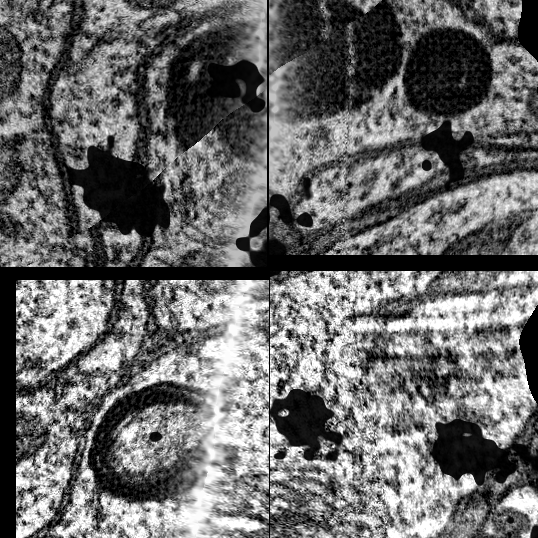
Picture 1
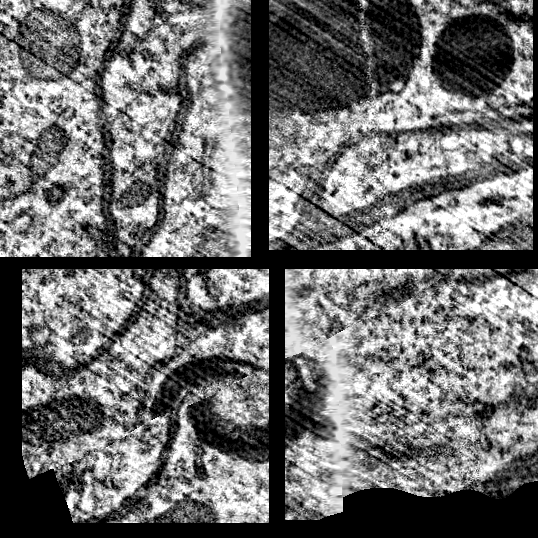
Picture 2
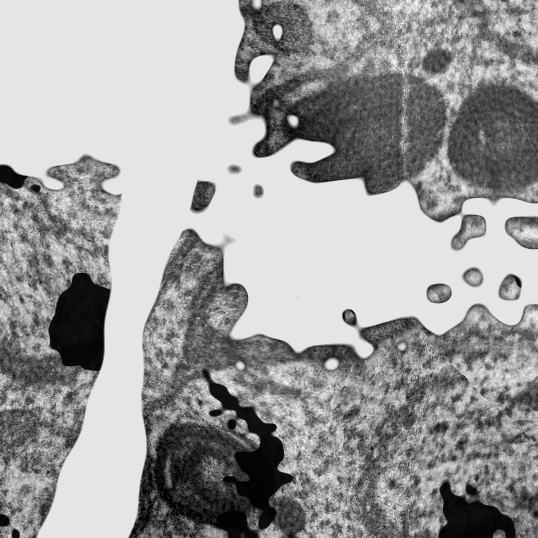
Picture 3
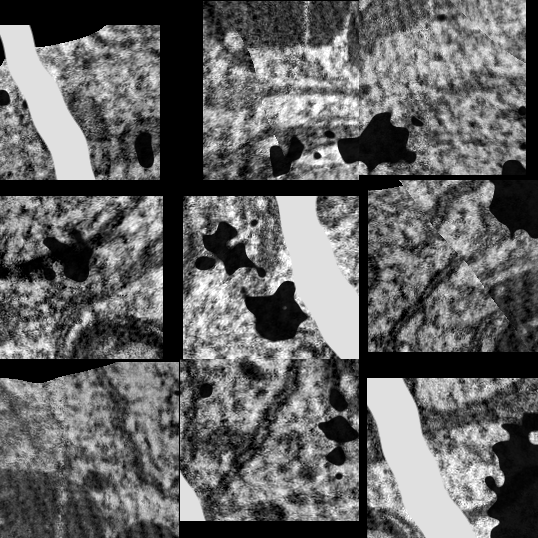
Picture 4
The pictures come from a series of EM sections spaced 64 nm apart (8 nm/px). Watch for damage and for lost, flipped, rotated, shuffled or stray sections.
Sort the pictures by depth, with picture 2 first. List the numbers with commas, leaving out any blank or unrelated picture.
2, 1, 4, 3

